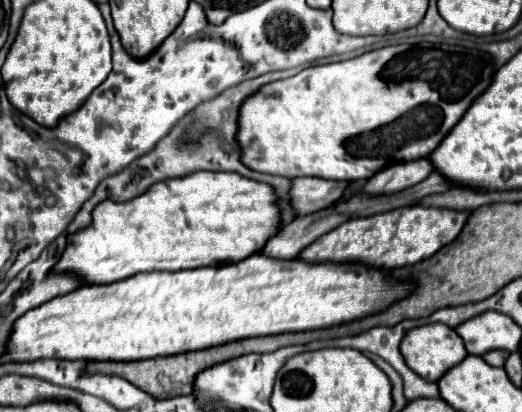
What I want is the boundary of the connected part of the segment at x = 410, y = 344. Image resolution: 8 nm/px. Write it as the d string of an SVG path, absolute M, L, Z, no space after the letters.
M440 322L424 324L424 326L408 330L406 336L402 338L400 352L406 360L406 366L410 370L414 370L418 376L422 376L424 380L430 380L430 382L436 382L448 368L452 368L454 364L464 360L464 354L468 354L460 336L452 328L448 328Z

